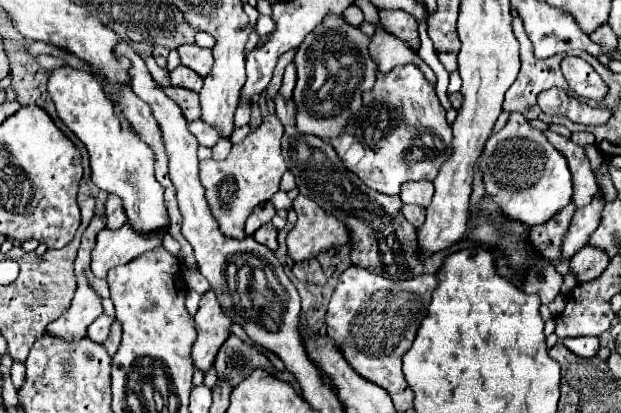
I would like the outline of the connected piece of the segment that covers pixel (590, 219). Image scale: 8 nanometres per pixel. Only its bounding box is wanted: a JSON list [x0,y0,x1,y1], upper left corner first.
[561,188,605,260]

